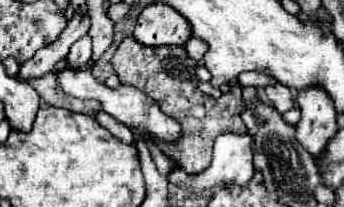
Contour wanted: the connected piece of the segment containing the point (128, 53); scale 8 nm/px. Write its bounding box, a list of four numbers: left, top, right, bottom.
[111,38,247,172]

